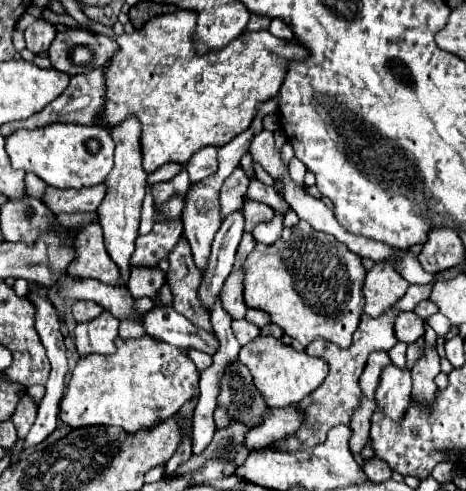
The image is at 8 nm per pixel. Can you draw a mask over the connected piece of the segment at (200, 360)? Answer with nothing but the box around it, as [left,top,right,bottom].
[185,347,213,372]

